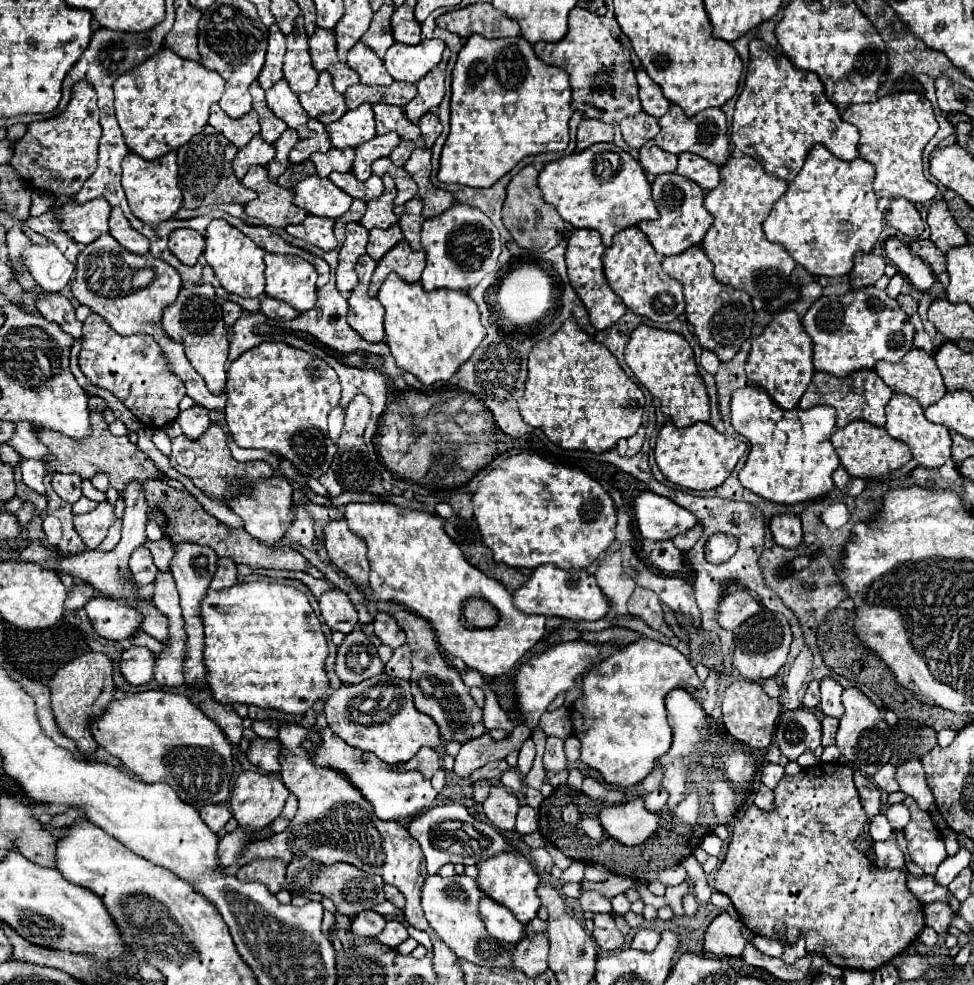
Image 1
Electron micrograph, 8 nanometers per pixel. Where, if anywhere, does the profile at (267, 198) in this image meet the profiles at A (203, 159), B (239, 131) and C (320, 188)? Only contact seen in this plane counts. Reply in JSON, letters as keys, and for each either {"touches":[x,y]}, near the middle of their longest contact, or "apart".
{"A":{"touches":[249,188]},"B":"apart","C":{"touches":[296,204]}}

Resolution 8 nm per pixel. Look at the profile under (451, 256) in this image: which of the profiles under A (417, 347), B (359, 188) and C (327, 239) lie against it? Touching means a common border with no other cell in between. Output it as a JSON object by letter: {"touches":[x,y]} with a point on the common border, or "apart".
{"A":{"touches":[439,288]},"B":"apart","C":"apart"}

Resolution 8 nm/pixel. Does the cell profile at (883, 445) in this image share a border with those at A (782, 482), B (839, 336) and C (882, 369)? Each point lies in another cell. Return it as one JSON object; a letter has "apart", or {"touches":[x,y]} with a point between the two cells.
{"A":{"touches":[834,447]},"B":"apart","C":"apart"}

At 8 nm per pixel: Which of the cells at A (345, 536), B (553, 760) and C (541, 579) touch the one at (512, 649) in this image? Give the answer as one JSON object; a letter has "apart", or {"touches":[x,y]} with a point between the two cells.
{"A":{"touches":[366,548]},"B":"apart","C":{"touches":[523,612]}}

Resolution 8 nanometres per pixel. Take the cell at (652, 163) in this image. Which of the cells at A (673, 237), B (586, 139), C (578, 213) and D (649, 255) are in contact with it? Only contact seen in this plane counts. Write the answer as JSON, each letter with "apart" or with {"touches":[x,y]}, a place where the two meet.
{"A":{"touches":[666,173]},"B":"apart","C":{"touches":[641,166]},"D":"apart"}

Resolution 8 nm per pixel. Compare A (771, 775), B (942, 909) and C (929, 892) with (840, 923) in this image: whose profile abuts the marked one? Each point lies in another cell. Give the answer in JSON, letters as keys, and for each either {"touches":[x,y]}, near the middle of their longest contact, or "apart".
{"A":{"touches":[778,781]},"B":{"touches":[923,915]},"C":{"touches":[912,891]}}

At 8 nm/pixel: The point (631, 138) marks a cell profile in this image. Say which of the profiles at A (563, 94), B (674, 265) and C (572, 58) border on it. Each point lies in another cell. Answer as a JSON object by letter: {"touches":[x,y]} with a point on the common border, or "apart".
{"A":"apart","B":"apart","C":{"touches":[628,116]}}

